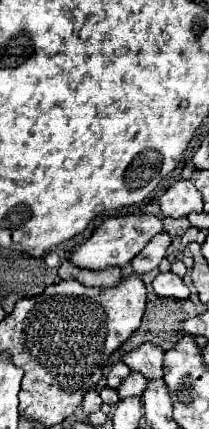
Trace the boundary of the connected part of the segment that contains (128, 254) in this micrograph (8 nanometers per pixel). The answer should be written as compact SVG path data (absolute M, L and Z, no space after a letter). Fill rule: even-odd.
M131 213L131 215L121 215L121 217L109 217L81 247L77 247L71 253L71 261L85 269L103 269L107 265L117 265L117 267L127 265L159 231L163 231L161 219L155 215L149 215L149 213L145 213L145 215Z

